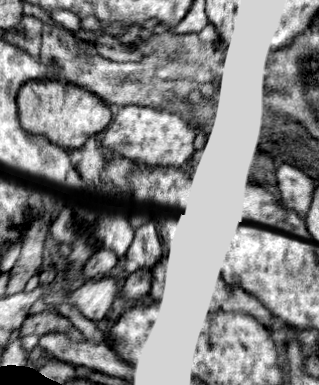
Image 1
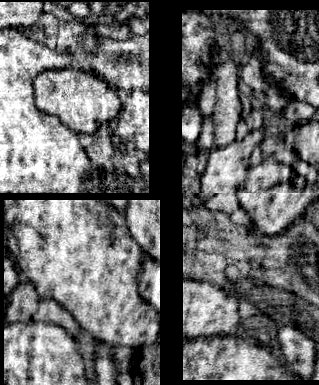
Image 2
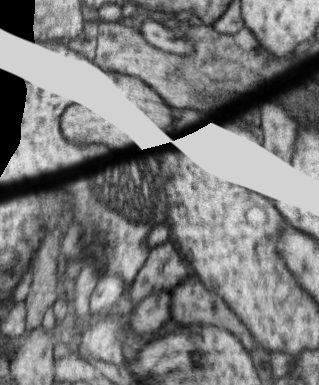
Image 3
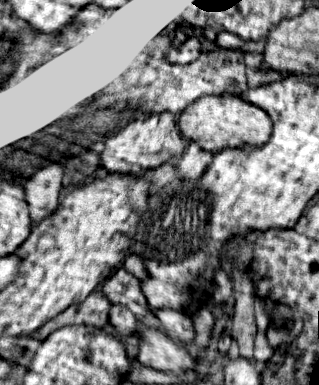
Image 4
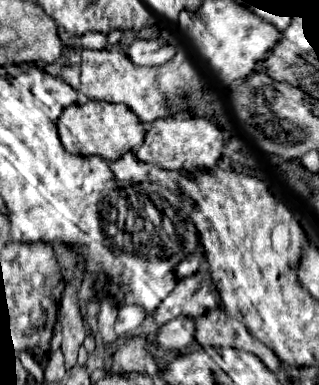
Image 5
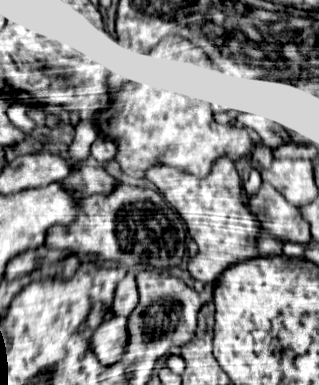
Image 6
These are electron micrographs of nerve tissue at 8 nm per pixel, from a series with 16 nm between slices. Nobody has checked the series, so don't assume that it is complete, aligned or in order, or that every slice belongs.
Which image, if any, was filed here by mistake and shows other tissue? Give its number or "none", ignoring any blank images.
6

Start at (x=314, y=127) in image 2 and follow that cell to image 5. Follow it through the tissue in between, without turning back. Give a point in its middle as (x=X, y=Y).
(x=129, y=361)

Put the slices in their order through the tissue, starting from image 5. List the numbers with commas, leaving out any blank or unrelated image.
5, 3, 4, 1, 2

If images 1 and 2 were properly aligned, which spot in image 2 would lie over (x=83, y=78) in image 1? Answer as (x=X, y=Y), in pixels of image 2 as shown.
(x=91, y=63)

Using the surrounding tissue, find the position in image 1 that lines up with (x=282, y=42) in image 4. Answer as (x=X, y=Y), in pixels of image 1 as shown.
(x=5, y=0)

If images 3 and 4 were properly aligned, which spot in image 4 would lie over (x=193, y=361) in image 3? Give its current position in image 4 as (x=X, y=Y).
(x=91, y=358)

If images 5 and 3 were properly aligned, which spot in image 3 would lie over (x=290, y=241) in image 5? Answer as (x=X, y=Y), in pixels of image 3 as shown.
(x=267, y=218)

